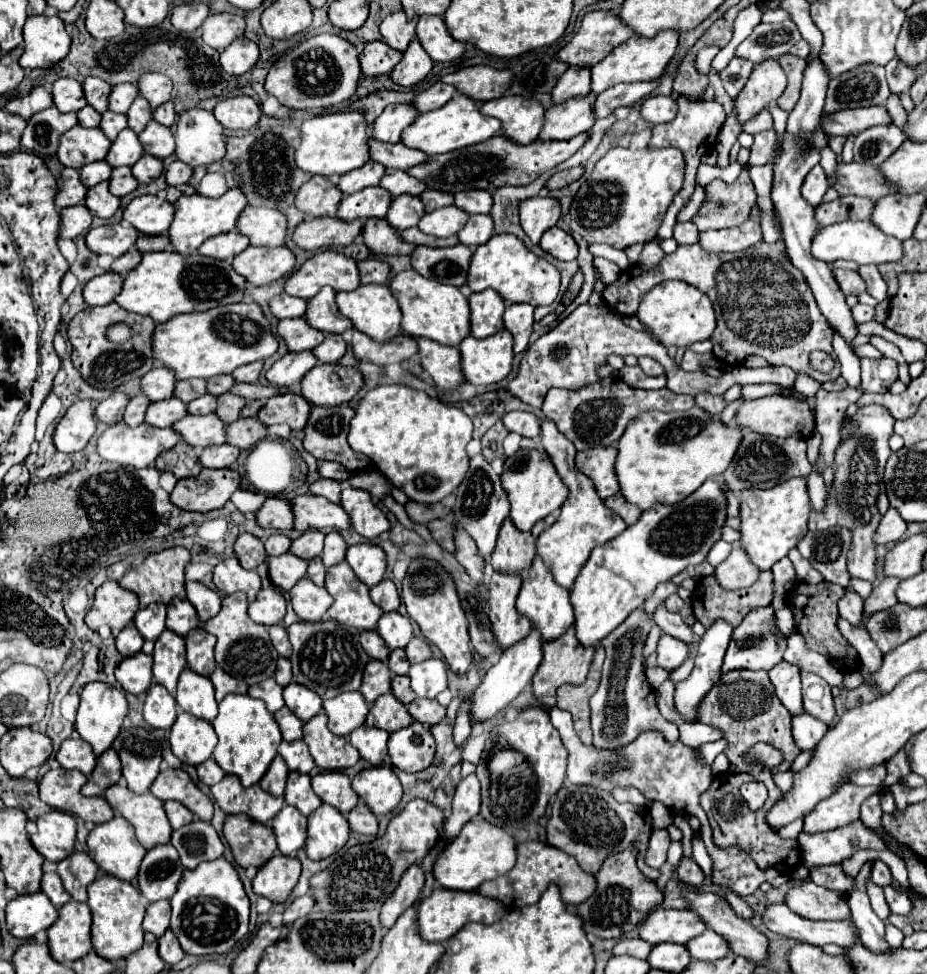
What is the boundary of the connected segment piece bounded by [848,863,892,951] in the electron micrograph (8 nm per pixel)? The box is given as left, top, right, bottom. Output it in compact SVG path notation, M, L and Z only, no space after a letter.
M870 863L862 867L856 877L856 889L848 895L848 903L852 909L852 919L860 929L860 941L870 951L892 951L892 947L884 939L884 921L872 911L864 881L870 877Z

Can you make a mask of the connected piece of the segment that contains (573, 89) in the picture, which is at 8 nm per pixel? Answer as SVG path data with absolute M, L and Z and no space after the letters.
M570 67L552 89L554 103L562 103L568 97L590 93L590 67Z

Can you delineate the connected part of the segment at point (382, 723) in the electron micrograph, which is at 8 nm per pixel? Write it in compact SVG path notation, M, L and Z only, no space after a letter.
M386 693L386 695L378 697L376 703L372 705L372 709L368 713L368 719L366 719L366 725L380 727L388 733L394 733L394 731L400 731L400 729L408 727L412 721L414 719L406 711L406 707L392 693Z

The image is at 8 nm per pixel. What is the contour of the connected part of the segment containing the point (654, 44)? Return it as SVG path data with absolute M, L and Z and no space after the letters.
M660 31L654 39L642 39L640 35L630 37L626 43L618 45L606 59L596 63L592 67L592 91L602 93L604 89L616 85L616 83L632 83L632 81L652 81L658 79L666 65L670 63L676 47L678 47L678 37L674 31Z

